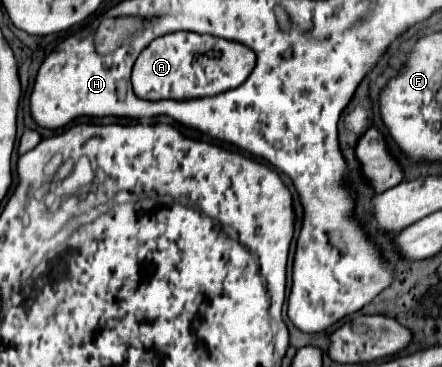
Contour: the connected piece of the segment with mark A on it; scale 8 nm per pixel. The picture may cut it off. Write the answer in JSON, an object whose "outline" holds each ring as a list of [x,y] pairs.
{"outline":[[[174,31],[154,39],[138,57],[132,71],[132,87],[136,97],[146,101],[188,101],[196,97],[210,97],[236,89],[254,69],[256,55],[242,43],[200,35],[192,31]]]}

